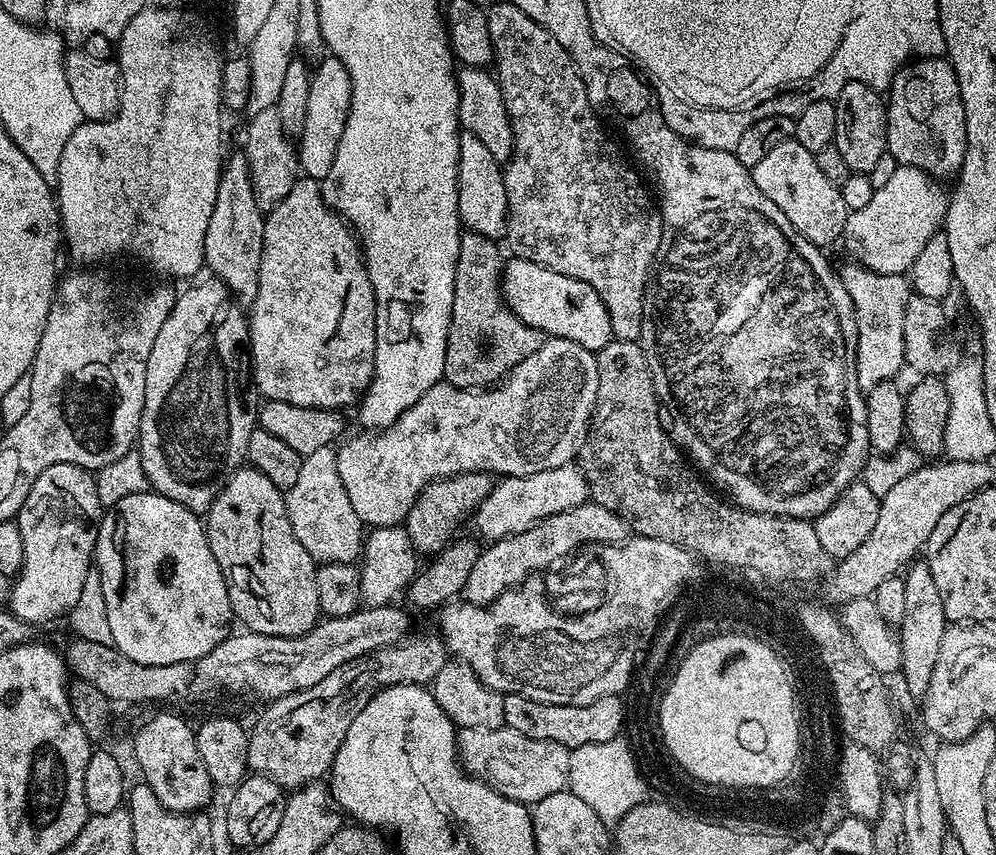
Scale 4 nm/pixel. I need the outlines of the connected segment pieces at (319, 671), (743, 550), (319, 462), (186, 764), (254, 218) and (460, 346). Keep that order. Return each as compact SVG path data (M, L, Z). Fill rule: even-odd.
M364 606L351 612L349 616L329 616L321 619L301 636L267 636L244 630L241 631L241 636L229 634L218 646L214 646L214 650L210 650L210 654L202 658L190 662L174 662L170 666L146 666L142 662L134 662L134 658L126 658L126 654L118 651L113 644L79 638L72 638L62 648L62 655L69 673L75 679L90 682L90 686L102 690L102 694L106 694L106 698L117 705L140 704L146 700L208 700L216 691L249 692L250 695L264 700L263 702L271 702L322 682L322 678L326 678L330 670L338 670L338 666L342 666L342 662L350 662L350 658L362 658L364 652L372 652L375 648L389 648L391 644L403 640L410 632L408 616L396 607Z
M613 338L596 353L596 361L600 379L598 398L596 408L592 411L592 422L588 425L588 436L578 457L578 467L588 483L589 497L595 503L606 506L606 510L617 512L635 535L674 542L712 566L718 560L753 565L757 577L764 579L765 576L768 580L819 581L825 574L831 573L833 557L822 550L822 542L818 542L813 521L745 512L727 499L719 500L711 492L713 489L693 471L685 453L676 447L676 443L660 425L660 406L654 382L644 351L637 341Z
M335 447L314 450L314 454L303 457L302 470L298 470L294 486L290 486L286 493L284 505L294 530L294 538L306 546L313 560L320 564L350 564L361 555L362 525L358 514L354 514L354 506L350 506L350 497L346 494L346 486L342 486L342 478L338 478Z
M156 712L136 732L132 740L132 752L140 767L143 783L154 790L154 795L166 810L171 812L199 812L207 809L208 799L214 793L210 774L198 754L196 733L180 716L172 712Z
M236 150L236 153L229 160L227 157L222 164L218 194L214 210L210 214L210 226L206 226L204 262L207 271L212 271L209 273L226 285L233 300L241 306L251 306L258 294L265 219L265 213L254 198L244 153Z
M465 231L460 238L454 270L454 310L450 314L444 367L444 380L459 388L479 390L495 385L545 342L540 331L526 326L504 301L500 246L477 232Z

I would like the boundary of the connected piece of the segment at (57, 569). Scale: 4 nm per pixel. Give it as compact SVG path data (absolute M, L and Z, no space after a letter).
M55 464L42 474L30 486L26 502L15 522L22 536L22 566L10 584L6 601L7 607L15 616L33 626L44 624L55 616L63 617L77 601L77 596L90 578L90 569L94 564L96 530L102 515L102 505L98 498L95 475L89 469L78 464Z

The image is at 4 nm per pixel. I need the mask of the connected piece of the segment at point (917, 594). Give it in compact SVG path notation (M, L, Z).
M913 563L903 573L903 577L906 586L906 611L903 612L902 622L898 625L902 650L899 675L904 676L904 684L908 687L909 694L920 698L930 686L930 676L934 674L934 662L938 662L938 650L942 647L942 634L948 629L950 622L942 606L942 594L938 594L934 574L930 574L927 563Z

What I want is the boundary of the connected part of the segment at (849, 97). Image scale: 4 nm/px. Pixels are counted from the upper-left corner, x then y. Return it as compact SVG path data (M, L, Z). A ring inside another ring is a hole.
M850 82L834 98L836 106L836 139L834 147L842 154L849 173L868 174L874 170L878 158L888 151L888 110L886 100L877 89L862 82Z

